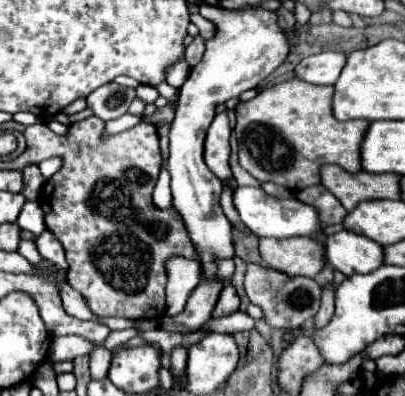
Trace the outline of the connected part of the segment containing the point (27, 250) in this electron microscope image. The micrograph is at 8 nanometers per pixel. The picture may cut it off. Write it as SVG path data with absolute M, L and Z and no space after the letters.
M22 240L18 252L20 252L20 254L22 254L30 264L34 264L34 266L40 266L42 260L44 260L44 258L40 256L40 252L36 250L36 244L32 244L30 240Z

